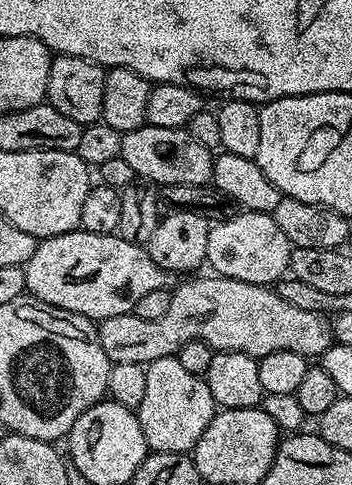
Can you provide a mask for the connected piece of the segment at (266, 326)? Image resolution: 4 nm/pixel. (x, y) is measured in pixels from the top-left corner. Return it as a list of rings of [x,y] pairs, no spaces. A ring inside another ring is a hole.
[[[192,276],[181,281],[184,283],[172,290],[170,309],[159,320],[142,320],[134,313],[103,319],[98,326],[102,352],[106,352],[113,364],[147,364],[154,360],[173,357],[187,342],[204,342],[211,346],[213,351],[233,350],[249,354],[257,360],[270,356],[270,352],[298,352],[312,360],[315,359],[315,354],[316,357],[323,356],[334,345],[332,323],[327,317],[323,318],[323,313],[315,314],[304,306],[295,306],[294,303],[287,302],[282,295],[275,294],[275,289],[246,284],[233,278],[196,277],[200,276]]]

